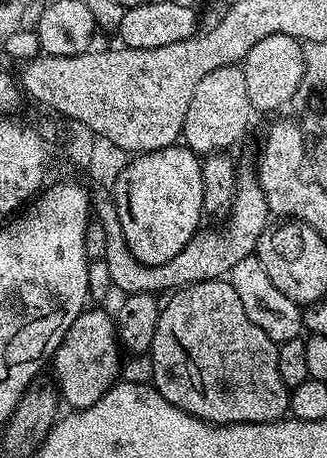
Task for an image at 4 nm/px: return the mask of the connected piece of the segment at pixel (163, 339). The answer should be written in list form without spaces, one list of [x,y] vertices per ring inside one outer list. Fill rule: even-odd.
[[[229,280],[200,281],[194,285],[171,292],[161,306],[156,335],[148,354],[154,368],[153,388],[172,407],[192,415],[207,425],[239,425],[240,423],[268,423],[281,421],[290,413],[291,390],[280,379],[280,367],[276,367],[278,345],[244,311],[240,295],[230,286]]]

